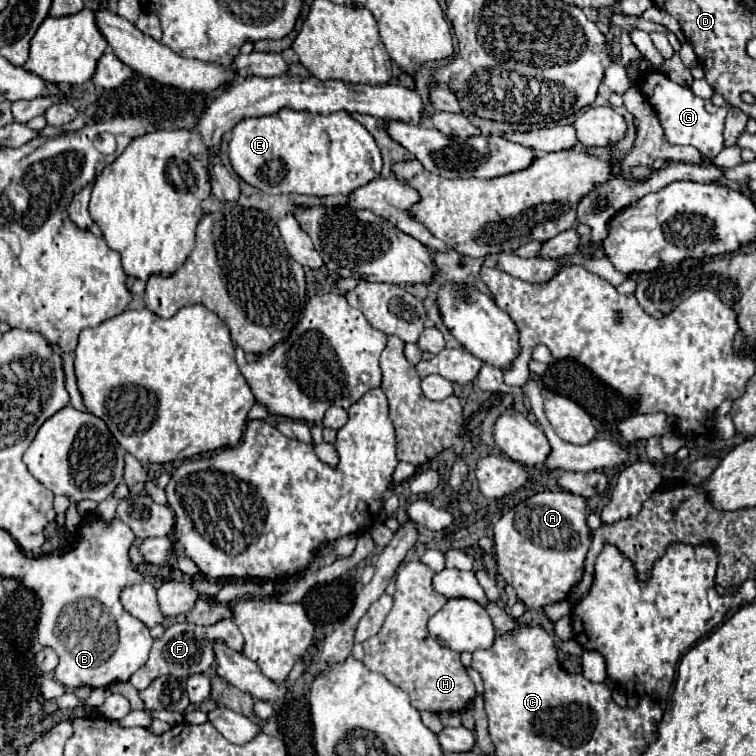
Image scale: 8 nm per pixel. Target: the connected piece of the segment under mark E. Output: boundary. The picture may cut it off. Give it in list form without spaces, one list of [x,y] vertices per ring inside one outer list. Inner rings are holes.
[[[282,108],[276,114],[260,116],[260,118],[244,118],[232,130],[230,140],[230,162],[234,172],[254,188],[266,194],[308,194],[308,196],[332,196],[342,194],[348,196],[354,188],[368,184],[370,180],[380,176],[382,156],[372,138],[372,134],[354,120],[348,112],[332,112],[332,114],[312,114],[312,112],[296,112],[290,108]]]

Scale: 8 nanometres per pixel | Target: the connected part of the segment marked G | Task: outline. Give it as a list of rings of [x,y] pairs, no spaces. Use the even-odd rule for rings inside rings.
[[[658,72],[644,74],[640,78],[640,88],[644,96],[650,100],[650,104],[654,106],[654,112],[660,118],[660,124],[664,126],[670,144],[682,144],[682,146],[690,144],[698,148],[702,154],[706,154],[708,158],[714,158],[724,148],[722,130],[724,130],[726,108],[714,106],[710,100],[696,96],[688,86],[680,86]]]

